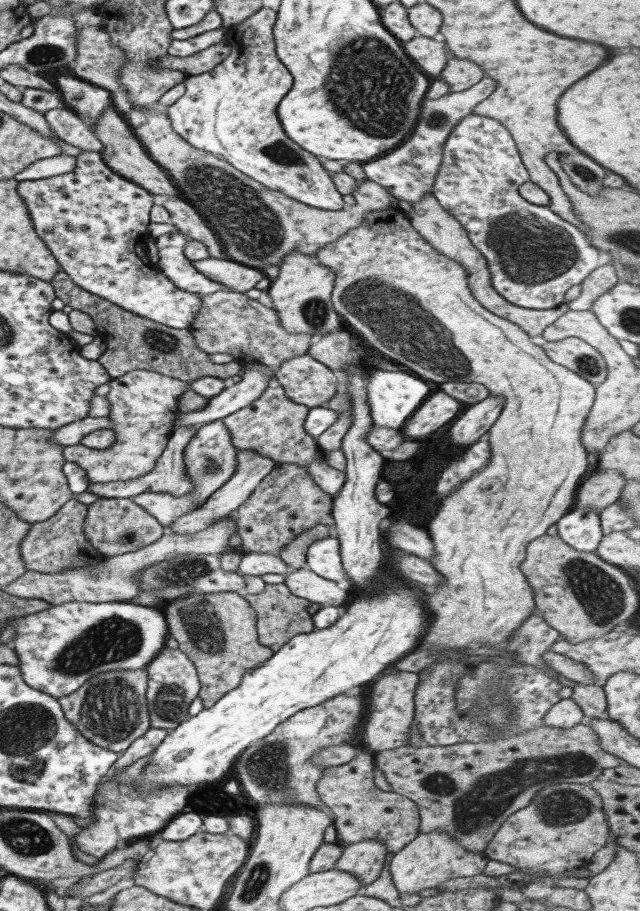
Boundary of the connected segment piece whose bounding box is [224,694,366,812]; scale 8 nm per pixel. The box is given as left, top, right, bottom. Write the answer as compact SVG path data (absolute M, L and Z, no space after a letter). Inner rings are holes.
M340 694L318 706L298 711L294 716L280 723L268 736L252 743L244 752L240 753L235 762L236 772L238 772L240 780L238 782L229 781L225 785L225 792L234 795L241 792L247 793L248 798L252 798L258 804L307 804L330 812L330 808L321 801L317 791L317 782L322 778L326 768L314 766L310 762L311 756L326 746L358 743L359 732L365 715L366 704L361 694L357 696Z

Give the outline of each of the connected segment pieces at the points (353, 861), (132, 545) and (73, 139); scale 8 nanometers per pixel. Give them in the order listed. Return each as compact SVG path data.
M364 839L343 846L343 853L336 861L334 869L357 876L363 882L364 888L380 876L389 859L389 850L384 841Z
M102 498L87 505L83 533L90 544L103 556L120 556L126 552L140 550L148 546L165 533L164 527L131 498Z
M71 108L46 111L44 116L56 136L65 143L77 146L83 151L103 150L103 145L96 138L96 134Z

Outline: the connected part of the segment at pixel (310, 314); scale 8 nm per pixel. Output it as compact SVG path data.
M290 251L279 264L279 275L272 281L267 293L274 303L283 327L289 333L308 333L310 344L320 340L326 333L340 329L340 315L331 301L335 287L336 272L322 264L317 255L305 255Z

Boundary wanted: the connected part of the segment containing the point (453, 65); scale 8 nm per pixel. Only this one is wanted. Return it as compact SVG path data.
M450 55L440 79L450 86L451 92L462 92L480 83L484 76L486 75L478 64Z

